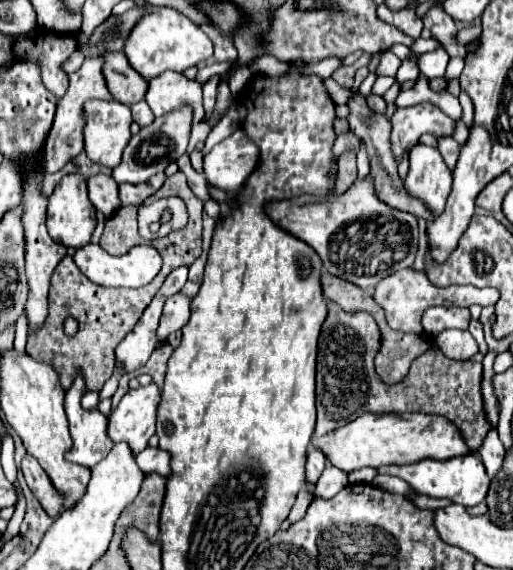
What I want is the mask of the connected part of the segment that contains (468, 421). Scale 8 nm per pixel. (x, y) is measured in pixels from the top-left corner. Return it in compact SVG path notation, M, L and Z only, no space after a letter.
M328 303L328 317L322 325L320 341L318 341L318 373L316 373L316 409L318 409L318 421L314 437L328 435L330 431L336 431L338 427L350 423L350 419L356 419L358 415L364 415L364 411L370 413L406 413L406 411L422 411L422 413L440 413L446 415L452 423L456 423L462 429L462 435L468 443L468 447L476 453L482 445L482 439L486 437L490 423L486 421L484 409L482 409L482 395L480 395L480 377L482 377L482 365L476 361L452 361L438 347L430 345L430 349L414 359L410 373L406 375L404 383L398 385L384 385L380 377L374 371L374 355L380 349L380 331L372 315L368 313L344 313L336 303Z

